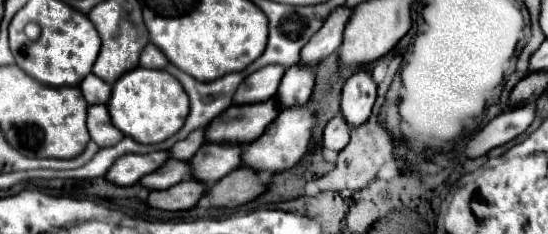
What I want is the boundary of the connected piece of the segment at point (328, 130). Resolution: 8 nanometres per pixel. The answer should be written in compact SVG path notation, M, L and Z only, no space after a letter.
M339 113L337 117L333 117L327 127L325 127L325 135L323 135L323 147L327 149L335 149L341 151L347 147L349 143L349 133L351 133L351 125L345 121L345 117Z

